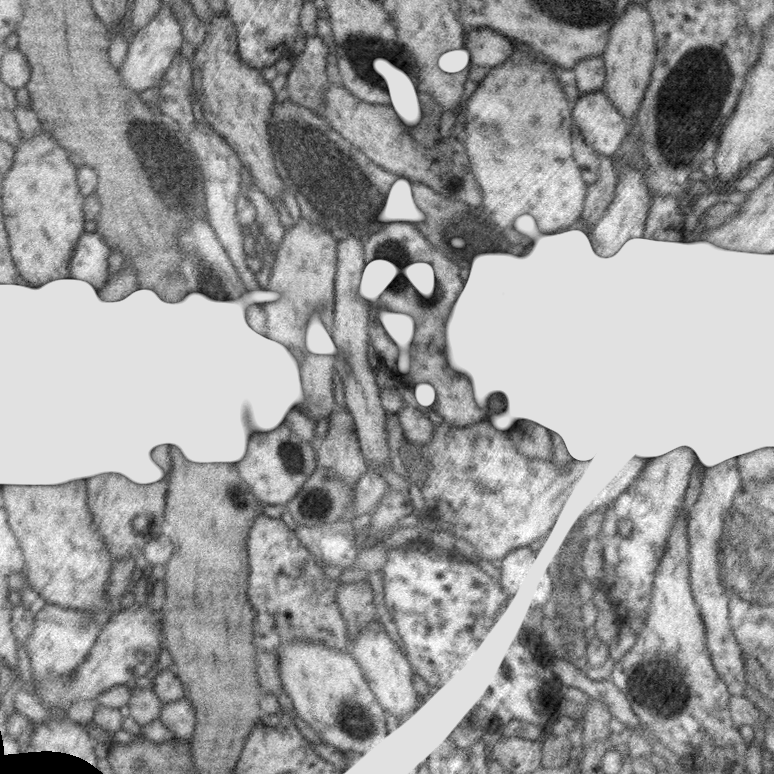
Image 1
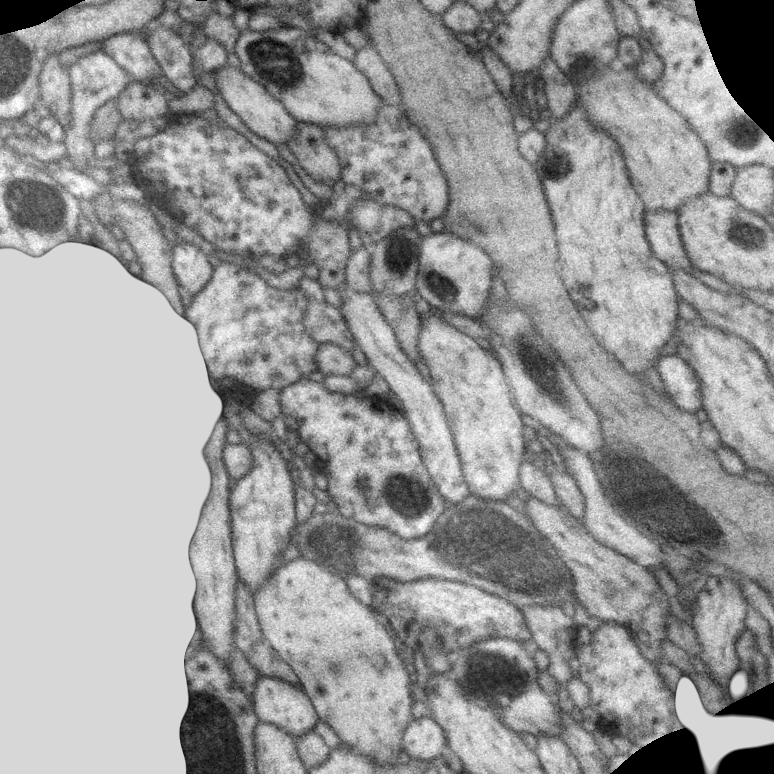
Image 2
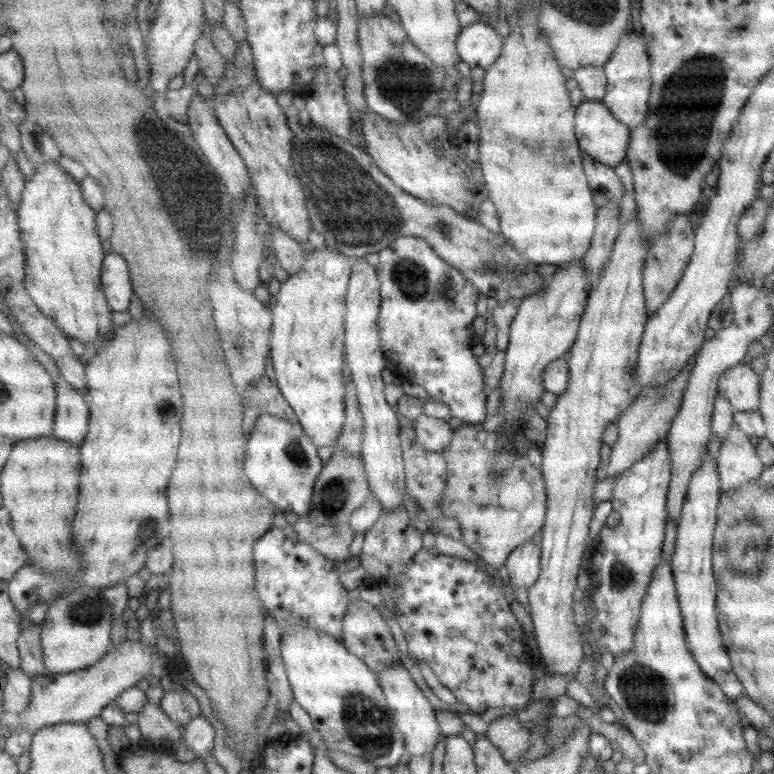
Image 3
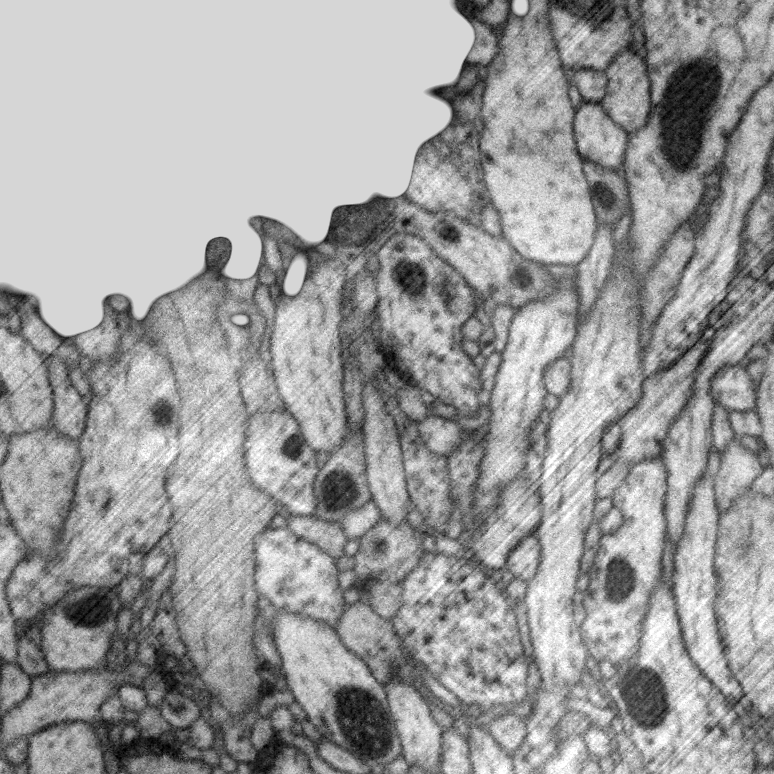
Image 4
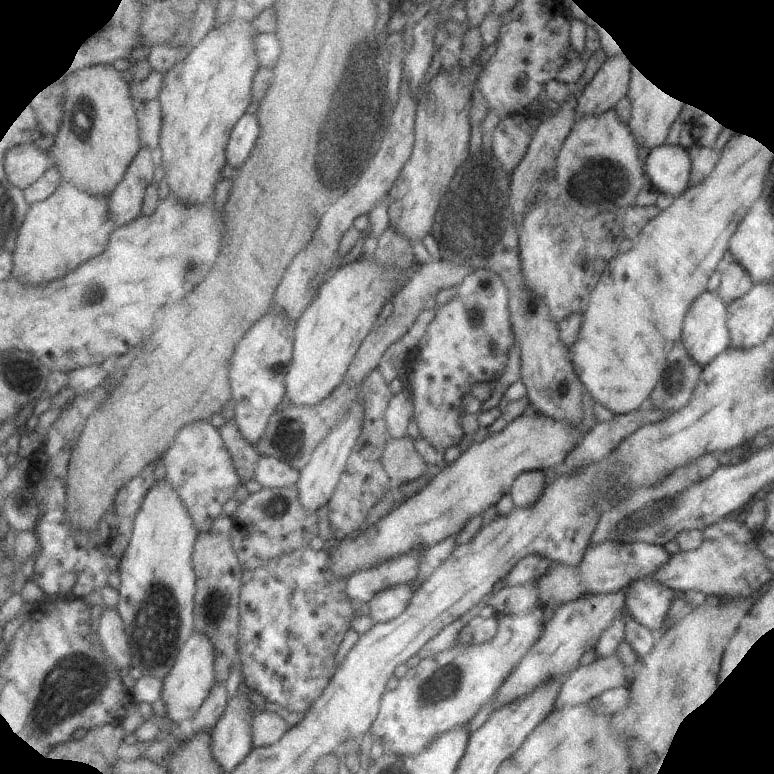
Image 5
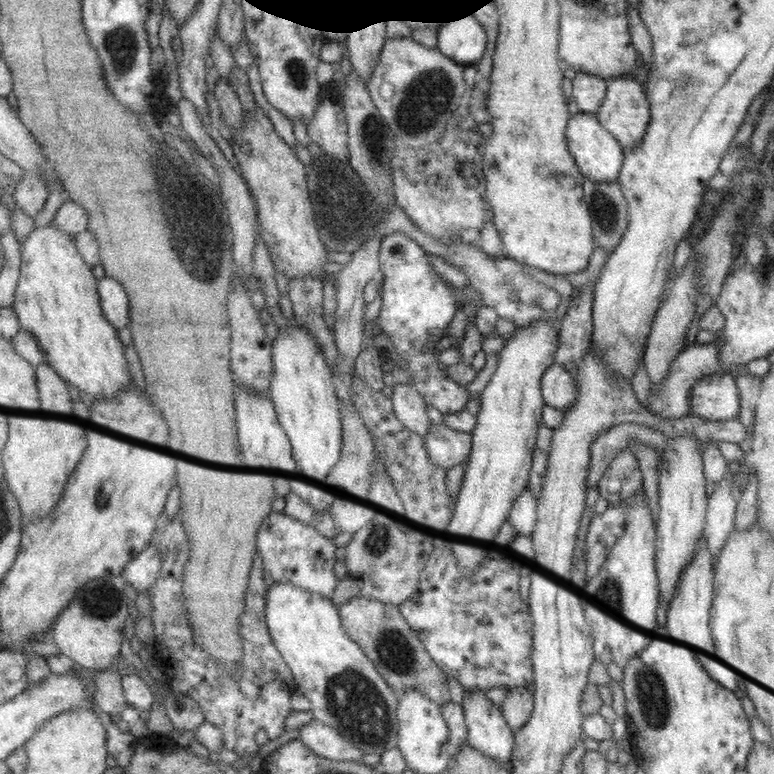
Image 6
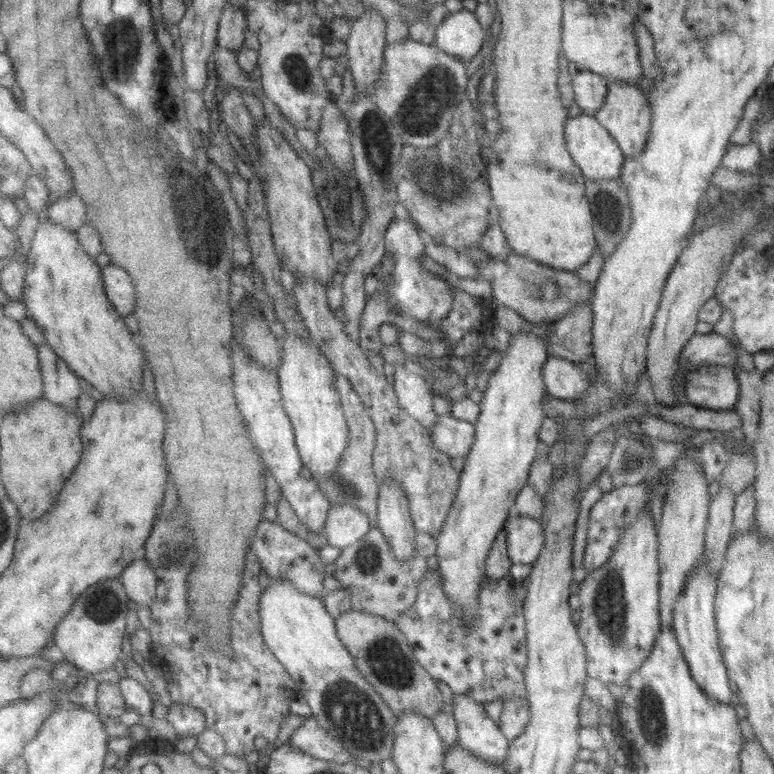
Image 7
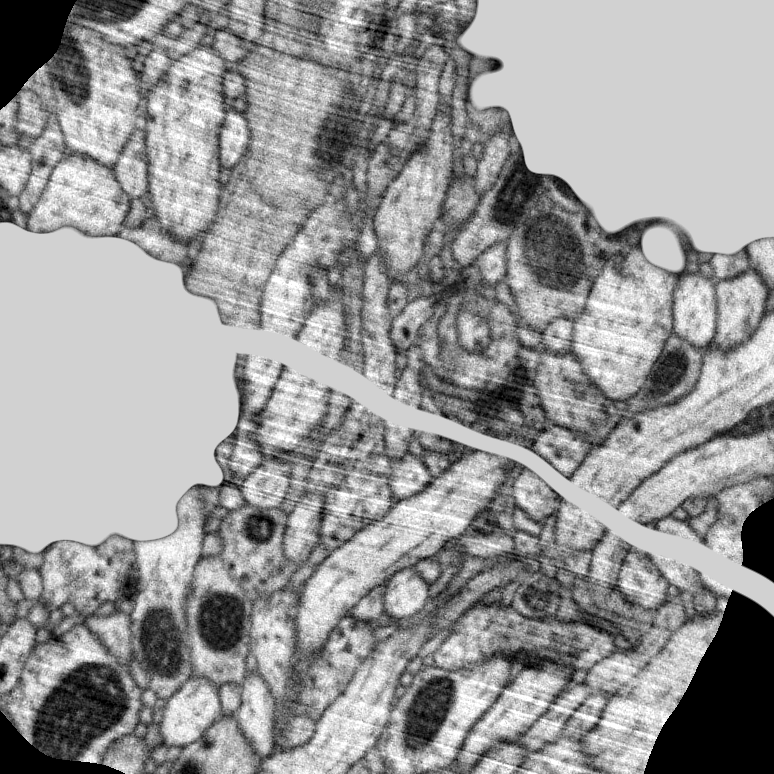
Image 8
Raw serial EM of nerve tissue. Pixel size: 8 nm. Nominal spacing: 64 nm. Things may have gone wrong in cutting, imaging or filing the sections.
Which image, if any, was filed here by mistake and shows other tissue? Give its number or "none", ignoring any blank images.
none

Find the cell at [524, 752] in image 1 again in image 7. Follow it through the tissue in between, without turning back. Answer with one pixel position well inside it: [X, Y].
[515, 715]

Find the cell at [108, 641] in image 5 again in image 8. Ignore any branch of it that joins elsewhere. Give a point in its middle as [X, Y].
[116, 632]

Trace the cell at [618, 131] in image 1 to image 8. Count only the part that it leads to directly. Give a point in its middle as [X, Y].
[695, 310]

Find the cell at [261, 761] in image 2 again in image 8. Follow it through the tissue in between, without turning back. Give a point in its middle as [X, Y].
[742, 302]

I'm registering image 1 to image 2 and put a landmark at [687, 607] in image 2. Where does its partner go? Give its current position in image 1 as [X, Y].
[182, 63]

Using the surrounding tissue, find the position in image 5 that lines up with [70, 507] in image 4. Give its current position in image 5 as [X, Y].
[65, 280]

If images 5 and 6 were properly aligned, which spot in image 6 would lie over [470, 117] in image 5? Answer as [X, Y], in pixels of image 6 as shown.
[279, 130]

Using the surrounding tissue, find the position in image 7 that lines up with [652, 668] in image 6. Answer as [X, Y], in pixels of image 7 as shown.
[648, 680]

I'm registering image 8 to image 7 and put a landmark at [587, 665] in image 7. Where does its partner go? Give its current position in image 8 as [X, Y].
[383, 736]

